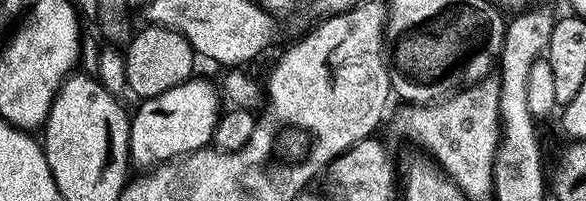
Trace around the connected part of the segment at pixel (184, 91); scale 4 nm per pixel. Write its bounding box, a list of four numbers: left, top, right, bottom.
[130,78,220,170]

